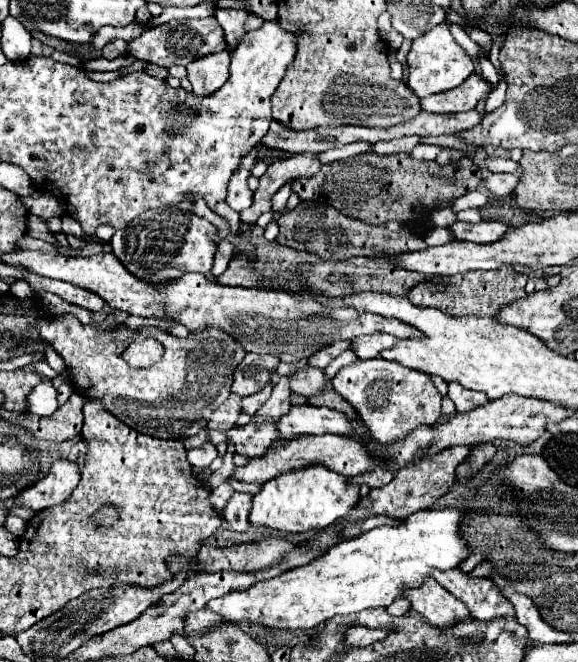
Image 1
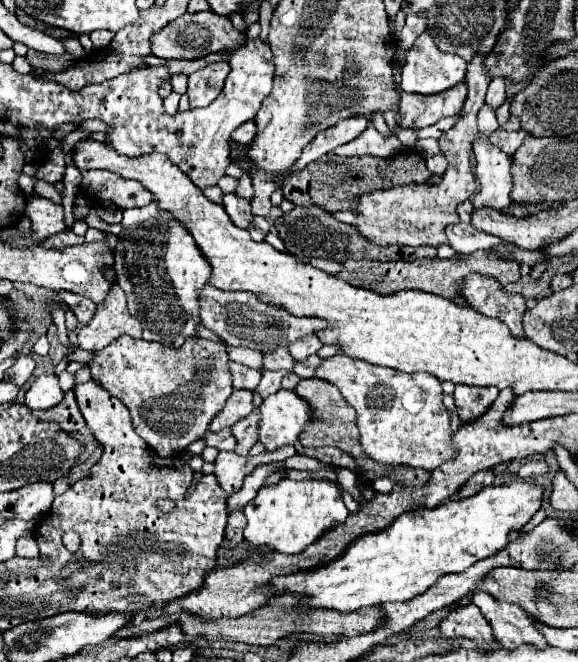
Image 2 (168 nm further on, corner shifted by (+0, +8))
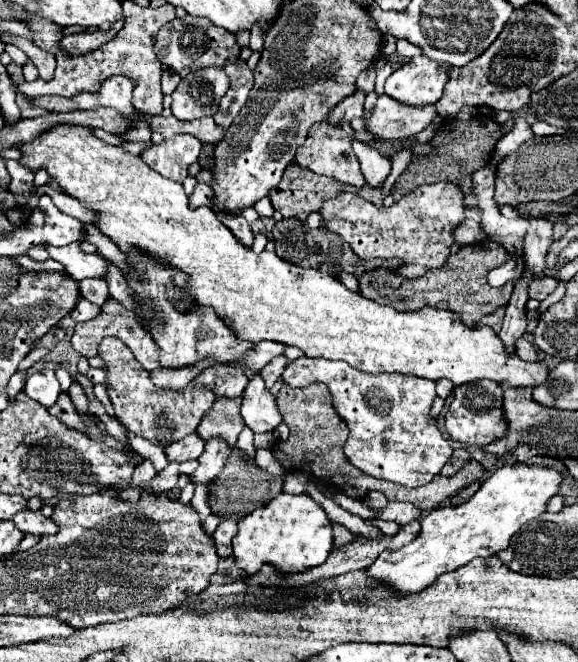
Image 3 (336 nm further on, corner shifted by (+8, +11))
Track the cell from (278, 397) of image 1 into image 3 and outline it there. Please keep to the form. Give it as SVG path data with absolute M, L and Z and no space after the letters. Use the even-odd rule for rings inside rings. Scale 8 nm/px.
M211 438L205 444L205 452L203 456L199 456L199 468L191 474L193 482L211 482L227 464L227 460L231 458L231 446L227 444L227 440L221 438Z

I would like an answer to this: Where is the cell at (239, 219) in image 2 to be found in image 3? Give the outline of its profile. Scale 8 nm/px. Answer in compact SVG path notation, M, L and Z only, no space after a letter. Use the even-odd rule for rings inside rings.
M223 212L221 218L223 218L221 222L223 222L223 224L237 236L237 240L241 240L241 244L245 244L245 246L251 248L251 244L253 244L253 232L251 232L247 220L243 218L243 214Z

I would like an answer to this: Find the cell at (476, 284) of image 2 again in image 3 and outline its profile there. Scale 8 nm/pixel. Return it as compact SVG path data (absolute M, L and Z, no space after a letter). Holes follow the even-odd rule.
M519 338L519 340L515 342L515 348L517 348L517 352L519 352L519 356L521 356L523 360L537 360L537 358L539 358L535 346L533 346L527 338Z

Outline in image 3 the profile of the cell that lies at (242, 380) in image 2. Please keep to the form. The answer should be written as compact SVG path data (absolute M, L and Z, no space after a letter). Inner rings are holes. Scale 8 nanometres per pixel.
M215 364L211 368L205 368L197 378L195 378L197 384L201 386L209 386L213 388L213 392L217 396L227 396L227 398L237 398L243 394L245 386L249 384L249 378L233 368L233 366L227 366L227 364Z

